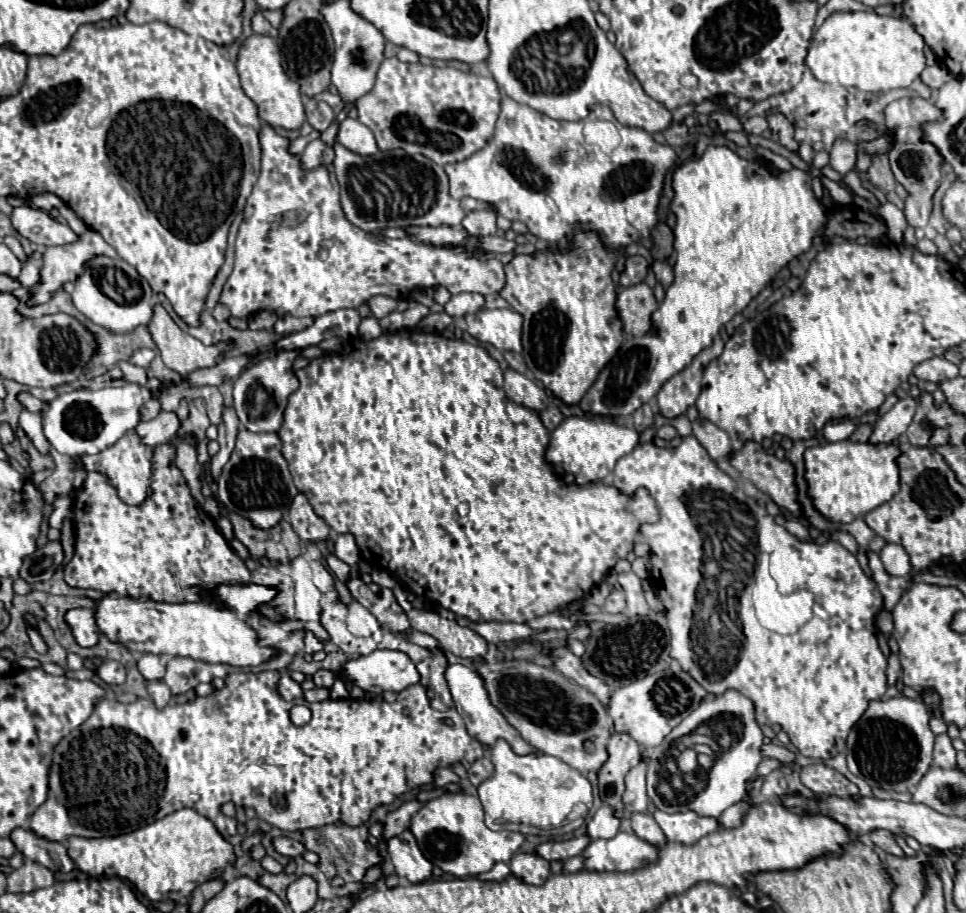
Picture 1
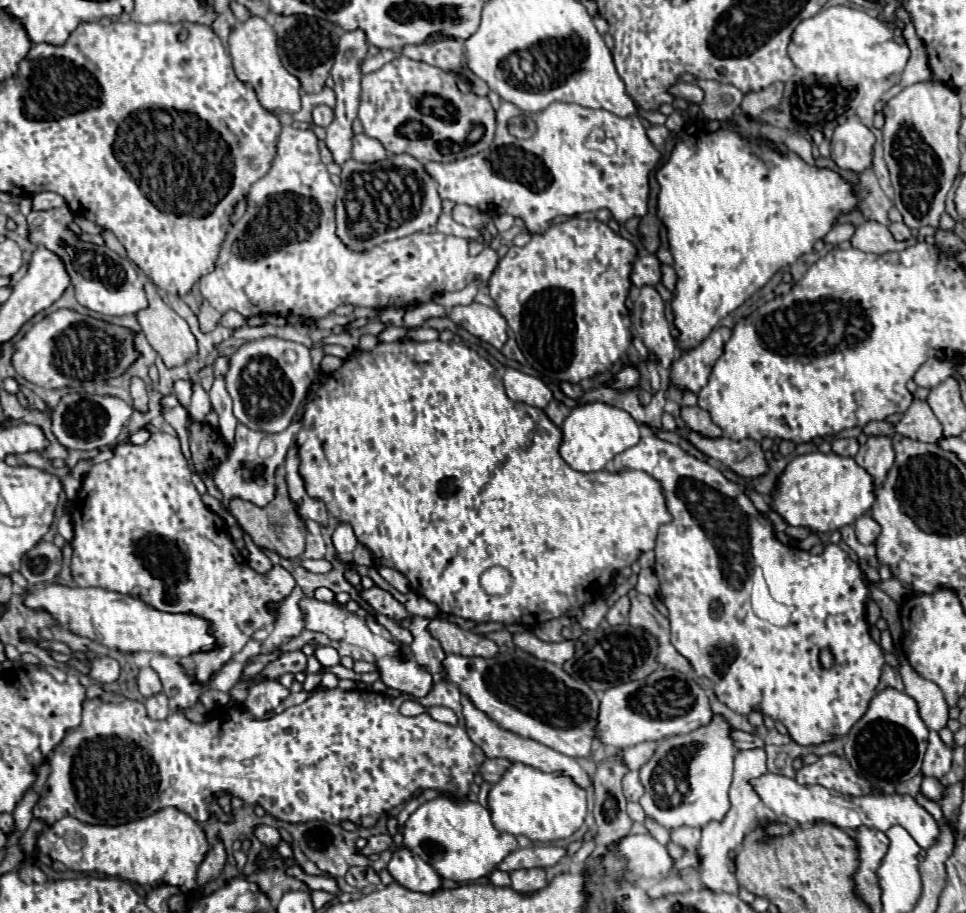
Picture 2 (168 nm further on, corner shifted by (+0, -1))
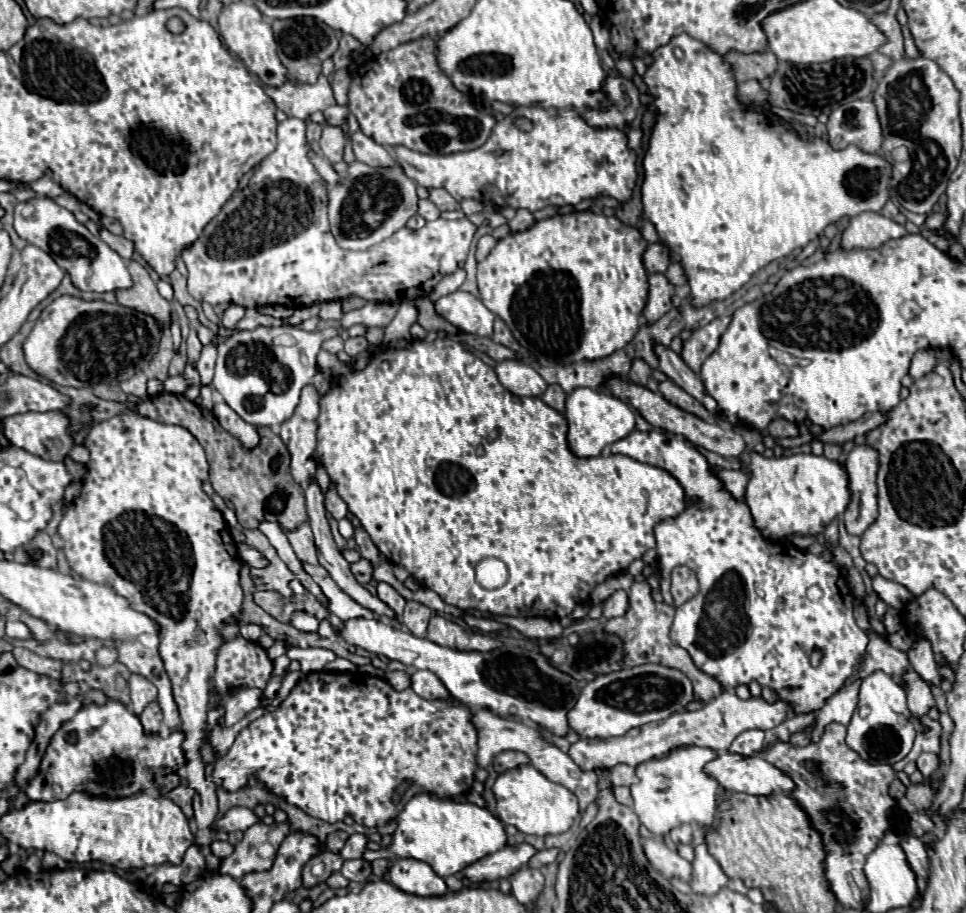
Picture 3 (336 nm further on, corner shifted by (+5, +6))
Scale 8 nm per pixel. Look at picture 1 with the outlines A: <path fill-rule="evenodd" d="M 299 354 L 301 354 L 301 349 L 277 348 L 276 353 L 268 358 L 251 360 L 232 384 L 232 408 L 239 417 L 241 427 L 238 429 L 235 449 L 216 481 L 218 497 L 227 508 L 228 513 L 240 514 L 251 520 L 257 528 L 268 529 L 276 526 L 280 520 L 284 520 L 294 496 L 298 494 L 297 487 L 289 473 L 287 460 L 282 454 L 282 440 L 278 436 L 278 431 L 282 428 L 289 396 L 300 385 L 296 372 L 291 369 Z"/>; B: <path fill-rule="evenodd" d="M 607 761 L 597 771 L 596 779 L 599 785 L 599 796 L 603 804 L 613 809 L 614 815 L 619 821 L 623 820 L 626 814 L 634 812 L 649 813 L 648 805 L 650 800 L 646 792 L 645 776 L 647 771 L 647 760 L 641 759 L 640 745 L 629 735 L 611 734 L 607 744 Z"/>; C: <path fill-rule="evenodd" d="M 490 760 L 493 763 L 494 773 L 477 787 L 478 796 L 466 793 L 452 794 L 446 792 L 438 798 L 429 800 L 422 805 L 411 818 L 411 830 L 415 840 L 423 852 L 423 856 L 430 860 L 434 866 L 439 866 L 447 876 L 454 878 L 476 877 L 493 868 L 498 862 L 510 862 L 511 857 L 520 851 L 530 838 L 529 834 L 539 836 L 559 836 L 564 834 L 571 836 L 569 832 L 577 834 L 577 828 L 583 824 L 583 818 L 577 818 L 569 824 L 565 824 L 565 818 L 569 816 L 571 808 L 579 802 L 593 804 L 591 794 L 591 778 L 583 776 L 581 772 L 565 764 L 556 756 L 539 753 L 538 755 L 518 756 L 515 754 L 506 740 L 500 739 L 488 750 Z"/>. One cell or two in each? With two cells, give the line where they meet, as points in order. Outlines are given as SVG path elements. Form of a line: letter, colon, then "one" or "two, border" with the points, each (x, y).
A: two, border (241, 426), (255, 432), (274, 431), (277, 433)
B: two, border (642, 760), (623, 778), (625, 789), (621, 800), (627, 813)
C: two, border (478, 796), (483, 809), (483, 821), (490, 829), (518, 831), (528, 838)

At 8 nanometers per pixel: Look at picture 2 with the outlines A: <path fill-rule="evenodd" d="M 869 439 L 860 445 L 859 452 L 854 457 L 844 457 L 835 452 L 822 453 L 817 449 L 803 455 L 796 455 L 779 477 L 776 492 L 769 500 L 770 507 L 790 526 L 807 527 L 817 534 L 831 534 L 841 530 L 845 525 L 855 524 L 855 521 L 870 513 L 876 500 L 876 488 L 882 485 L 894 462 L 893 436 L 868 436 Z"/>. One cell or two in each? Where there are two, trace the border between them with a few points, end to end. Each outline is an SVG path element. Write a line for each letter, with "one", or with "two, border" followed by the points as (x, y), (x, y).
A: two, border (854, 457), (854, 460), (872, 476), (876, 487)

